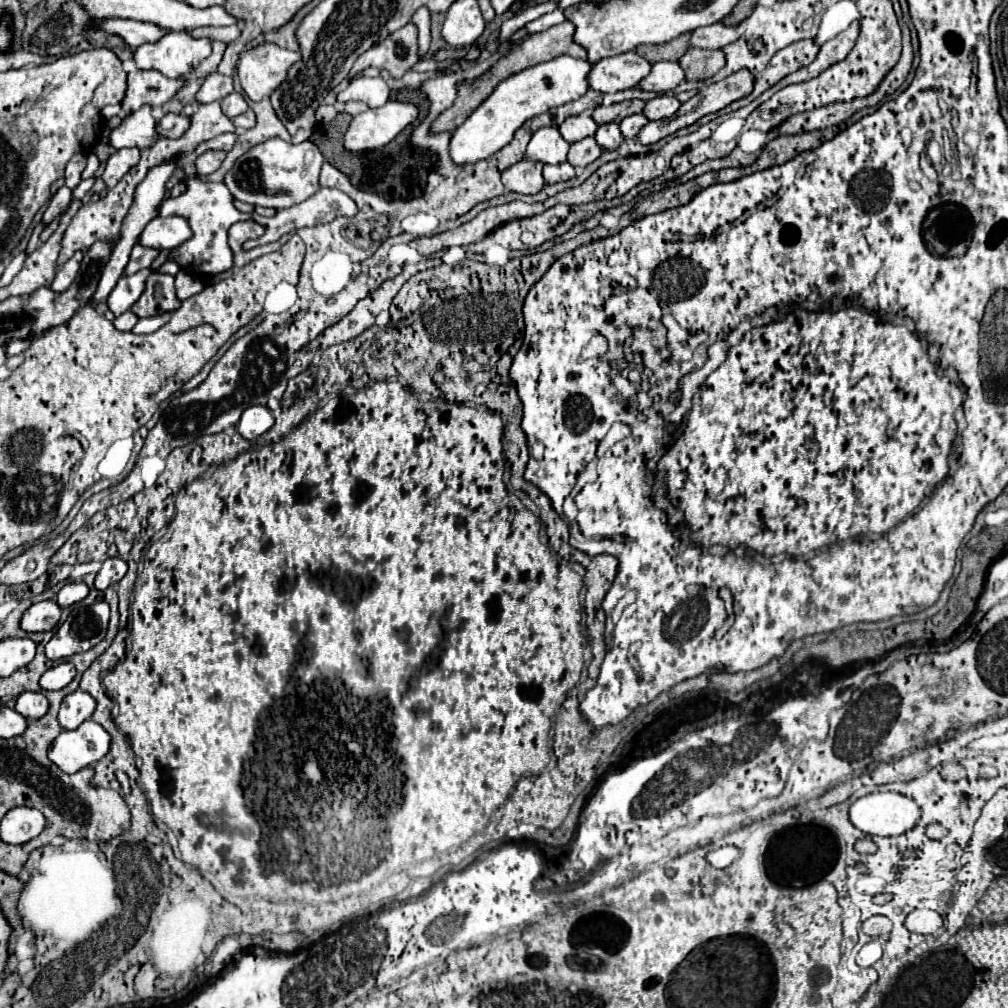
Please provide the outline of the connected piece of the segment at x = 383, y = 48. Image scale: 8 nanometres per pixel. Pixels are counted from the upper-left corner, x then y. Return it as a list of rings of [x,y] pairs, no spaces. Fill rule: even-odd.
[[[407,23],[405,27],[397,29],[395,33],[391,33],[383,41],[379,41],[377,45],[373,45],[369,51],[365,51],[355,61],[349,77],[337,89],[333,89],[333,91],[327,93],[323,104],[334,105],[337,101],[335,91],[346,88],[345,85],[355,75],[359,75],[361,71],[365,71],[367,67],[385,69],[385,71],[391,73],[393,79],[401,79],[419,59],[421,57],[419,57],[419,43],[417,43],[417,27],[415,27],[415,23]]]

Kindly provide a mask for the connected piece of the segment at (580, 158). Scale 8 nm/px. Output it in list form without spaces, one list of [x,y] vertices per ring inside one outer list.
[[[585,137],[585,139],[581,139],[581,141],[571,143],[567,161],[569,161],[573,167],[587,167],[587,165],[593,163],[599,155],[601,155],[601,147],[597,145],[597,141],[595,141],[593,137]]]

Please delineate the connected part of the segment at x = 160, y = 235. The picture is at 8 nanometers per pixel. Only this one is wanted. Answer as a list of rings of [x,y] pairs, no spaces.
[[[155,217],[145,225],[139,243],[155,249],[177,249],[191,235],[193,231],[183,217]]]

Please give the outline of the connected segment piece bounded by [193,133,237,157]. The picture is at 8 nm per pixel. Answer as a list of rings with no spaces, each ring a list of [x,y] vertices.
[[[223,133],[223,135],[219,135],[219,137],[215,137],[215,139],[211,139],[211,141],[205,141],[205,143],[199,143],[197,147],[195,147],[195,157],[199,157],[199,155],[203,155],[203,153],[207,153],[207,151],[231,151],[231,147],[233,147],[233,143],[235,143],[235,133]]]

